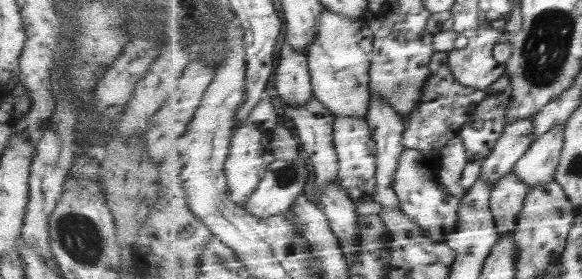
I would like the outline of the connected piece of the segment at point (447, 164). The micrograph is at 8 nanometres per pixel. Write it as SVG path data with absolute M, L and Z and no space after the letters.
M461 136L450 141L449 145L440 151L439 163L441 165L441 183L447 187L450 194L458 200L464 201L470 190L461 187L461 183L465 180L465 169L470 163L470 151Z

